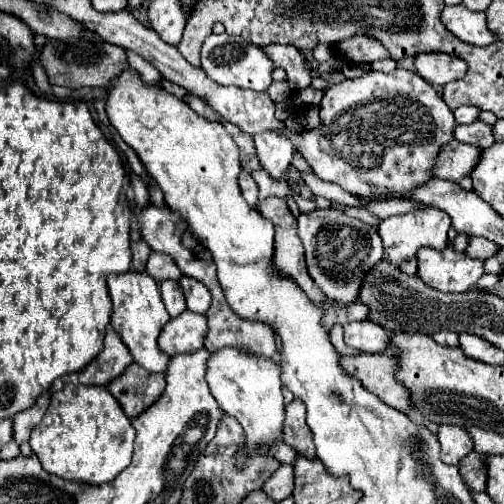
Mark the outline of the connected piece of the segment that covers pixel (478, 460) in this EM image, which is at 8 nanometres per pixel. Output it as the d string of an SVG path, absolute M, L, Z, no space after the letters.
M471 451L459 465L459 473L463 475L463 481L473 491L485 491L487 483L487 461L483 455Z

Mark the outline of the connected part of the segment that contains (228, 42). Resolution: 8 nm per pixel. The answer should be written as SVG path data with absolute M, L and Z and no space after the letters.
M227 33L223 35L209 35L201 47L201 67L211 77L213 81L221 85L235 85L241 89L251 89L251 91L267 91L271 85L271 73L273 73L273 63L271 59L261 51L261 47L251 45L243 41L243 37L231 37Z

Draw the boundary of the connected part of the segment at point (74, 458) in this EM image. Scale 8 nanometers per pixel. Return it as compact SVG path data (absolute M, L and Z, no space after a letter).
M65 383L61 391L51 395L47 413L33 429L29 445L47 473L83 483L109 483L131 463L133 441L131 419L105 387Z

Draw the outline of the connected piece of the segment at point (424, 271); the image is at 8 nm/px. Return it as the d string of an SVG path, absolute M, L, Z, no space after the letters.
M419 249L417 275L437 291L463 293L475 287L483 275L483 261L469 257L465 251L447 249Z

